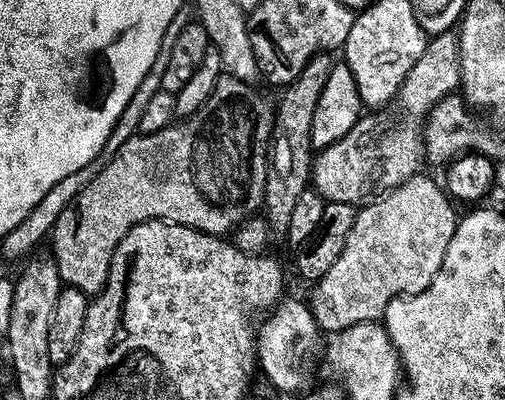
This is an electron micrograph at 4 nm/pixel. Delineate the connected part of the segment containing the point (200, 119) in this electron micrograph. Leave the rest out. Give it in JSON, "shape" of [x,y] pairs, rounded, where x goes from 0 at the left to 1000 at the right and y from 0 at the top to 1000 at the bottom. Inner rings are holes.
{"shape":[[[440,183],[426,203],[426,223],[418,223],[418,243],[410,243],[410,253],[402,260],[390,285],[380,290],[372,303],[350,303],[341,313],[315,323],[313,330],[303,330],[297,338],[269,333],[255,350],[246,353],[244,363],[236,365],[234,380],[210,403],[210,418],[196,430],[160,480],[154,483],[145,508],[133,513],[125,523],[125,533],[117,535],[117,548],[109,553],[101,580],[101,603],[105,598],[105,628],[101,643],[113,658],[113,678],[121,685],[121,703],[127,715],[147,718],[156,723],[168,738],[178,743],[190,740],[208,720],[208,705],[216,690],[220,673],[220,643],[228,633],[228,623],[240,615],[244,593],[251,593],[251,583],[267,563],[275,563],[293,548],[331,548],[339,558],[354,563],[370,563],[378,573],[398,578],[406,588],[428,588],[446,593],[463,573],[477,565],[493,540],[507,540],[519,525],[525,505],[525,440],[533,435],[537,418],[537,350],[541,345],[541,290],[545,268],[539,255],[535,260],[525,248],[515,248],[501,230],[503,220],[495,210],[485,208],[477,198],[465,195],[463,188]]]}

